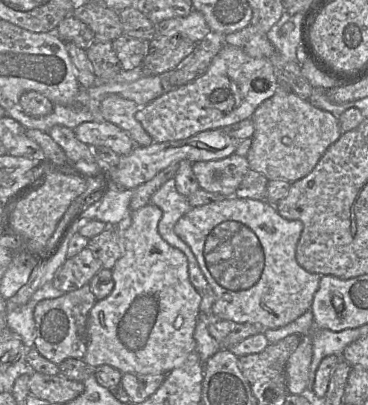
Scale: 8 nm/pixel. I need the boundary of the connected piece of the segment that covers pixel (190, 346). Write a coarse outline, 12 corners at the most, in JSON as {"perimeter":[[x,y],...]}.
{"perimeter":[[147,204],[122,227],[84,361],[164,374],[196,350],[201,296]]}

